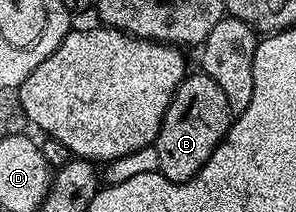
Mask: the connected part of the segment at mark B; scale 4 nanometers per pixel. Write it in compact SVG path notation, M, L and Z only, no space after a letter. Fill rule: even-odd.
M200 71L190 72L179 83L176 93L161 120L155 147L159 151L157 172L169 181L189 181L211 159L215 147L227 135L231 114L227 107L227 95L211 75Z

